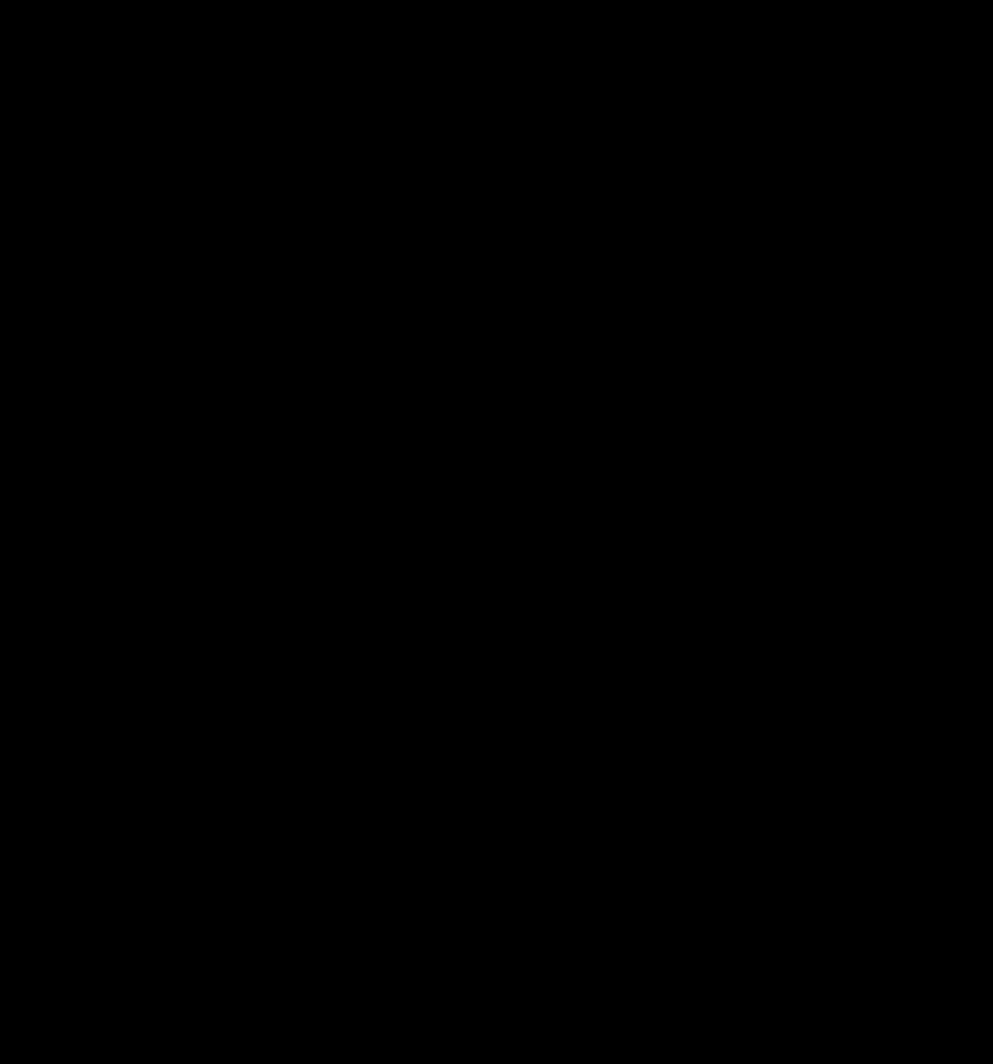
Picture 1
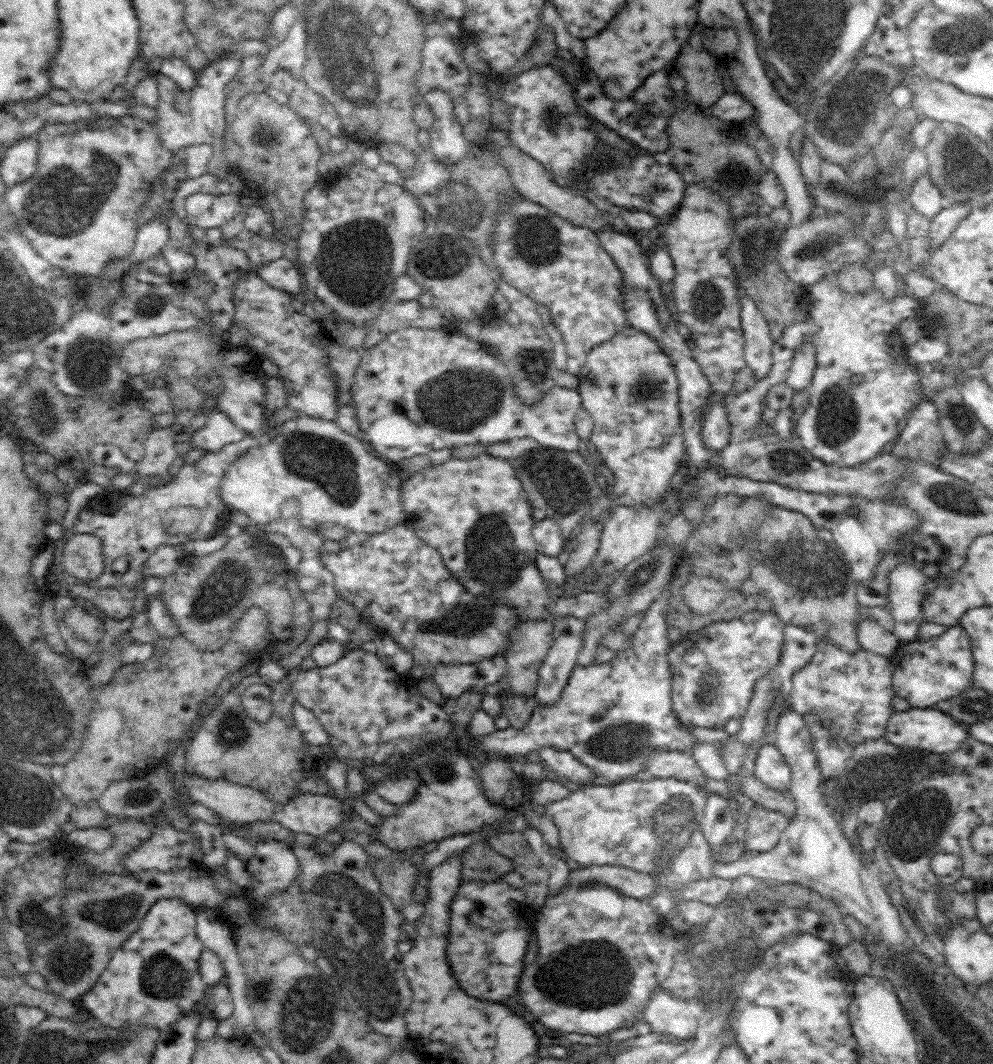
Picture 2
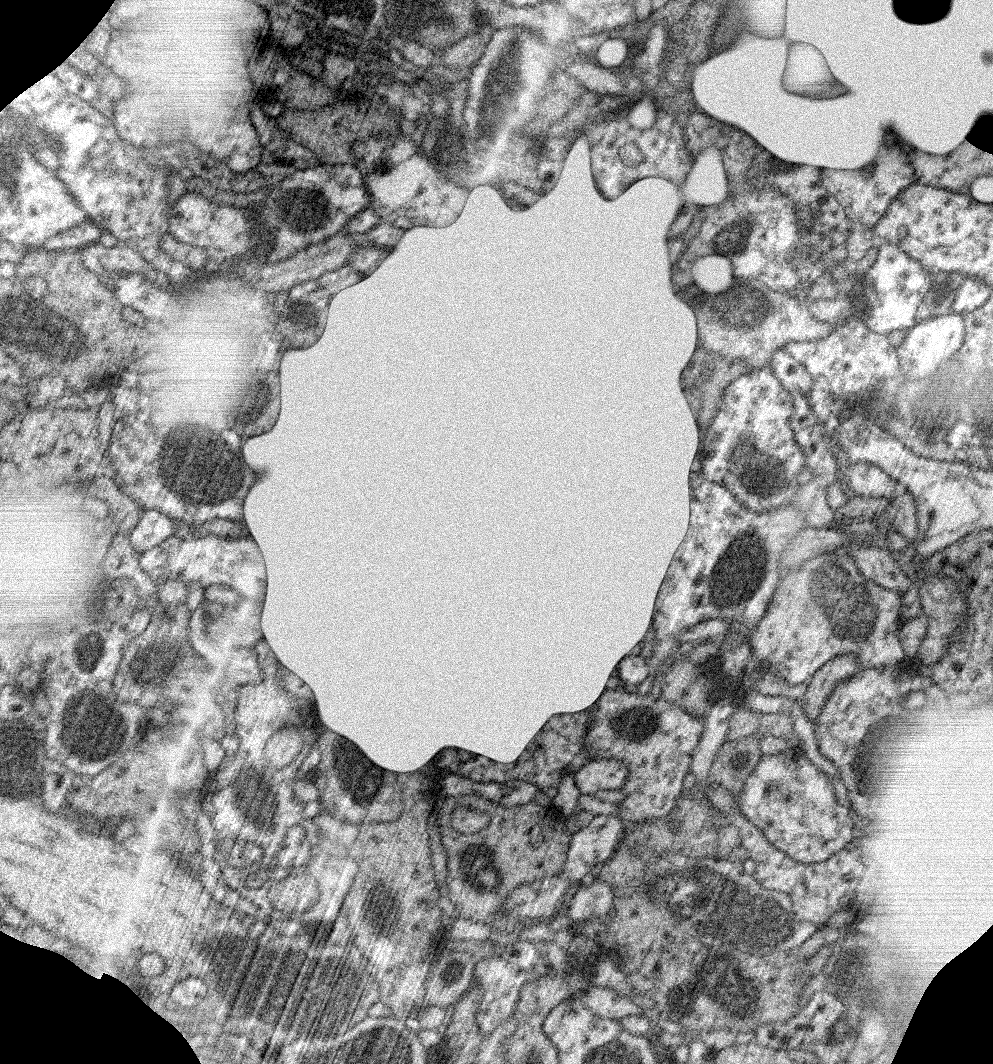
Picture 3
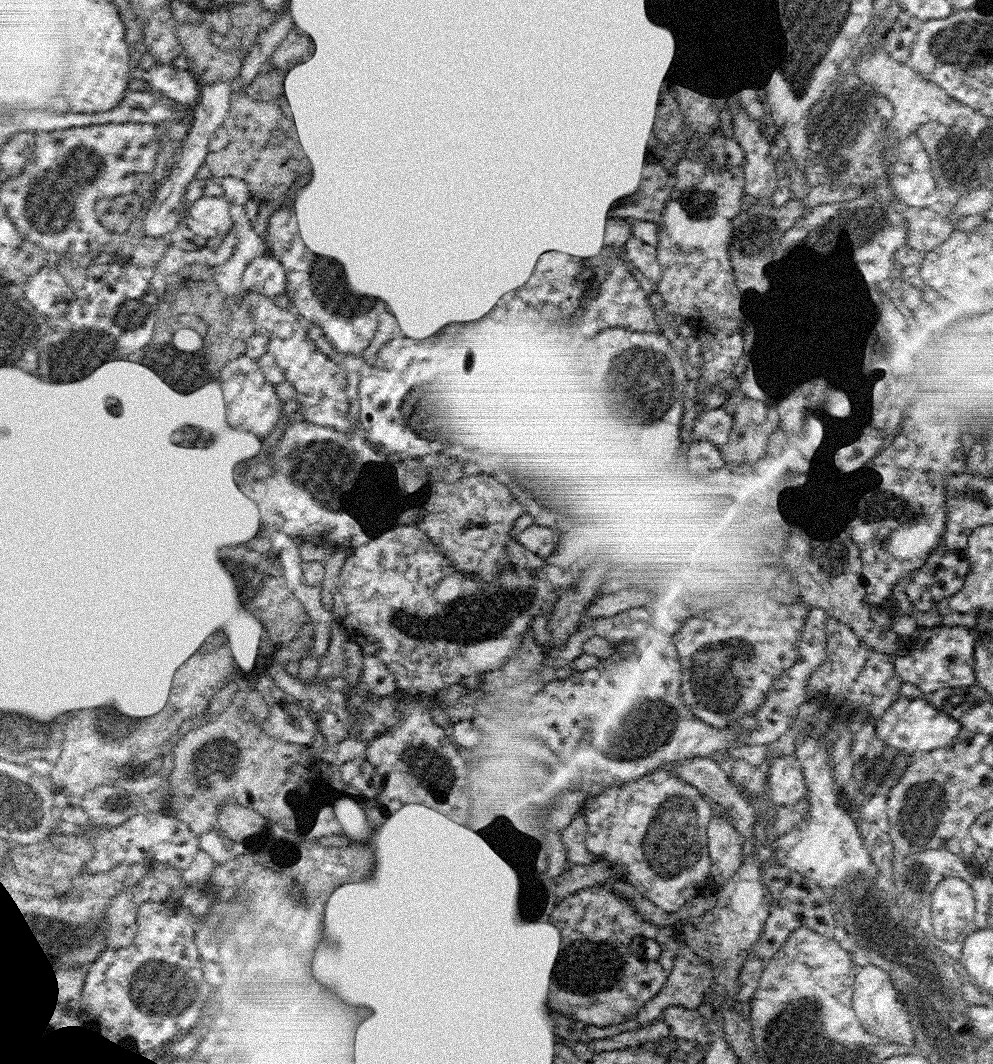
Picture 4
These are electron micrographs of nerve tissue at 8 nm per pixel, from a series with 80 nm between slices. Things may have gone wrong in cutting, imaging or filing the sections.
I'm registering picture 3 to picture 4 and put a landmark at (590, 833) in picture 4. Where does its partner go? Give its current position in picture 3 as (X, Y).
(787, 666)

